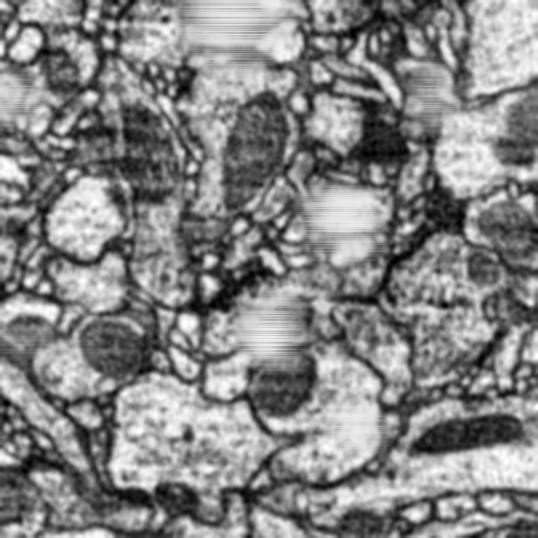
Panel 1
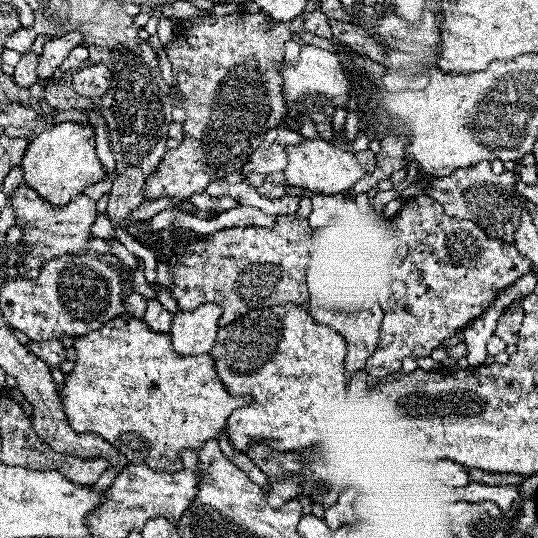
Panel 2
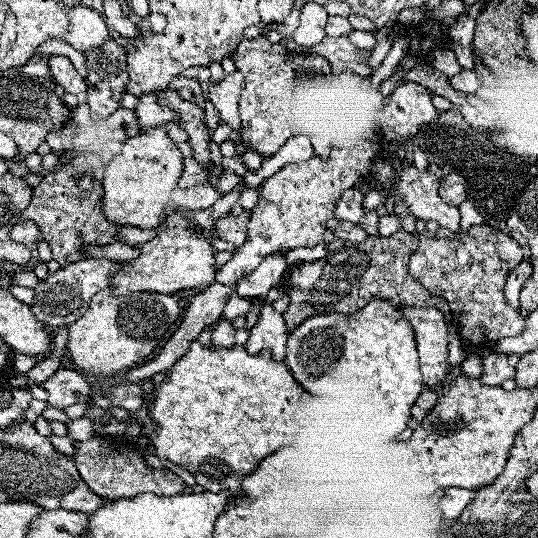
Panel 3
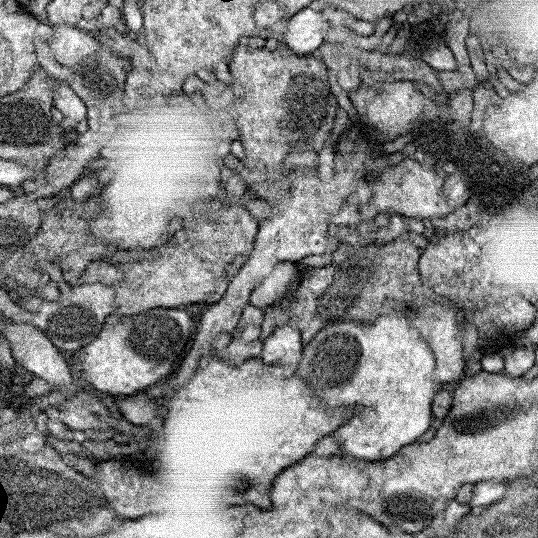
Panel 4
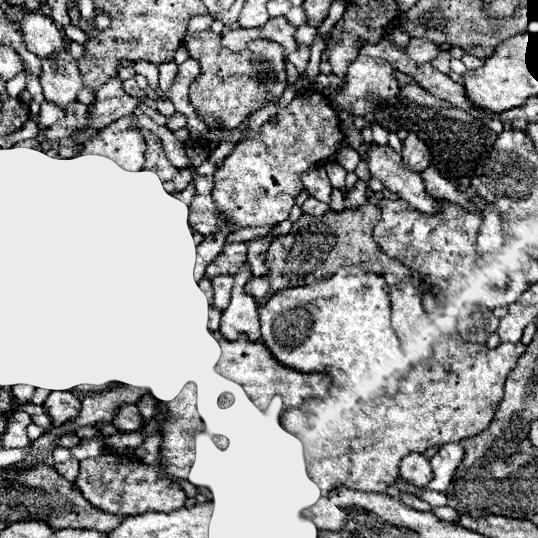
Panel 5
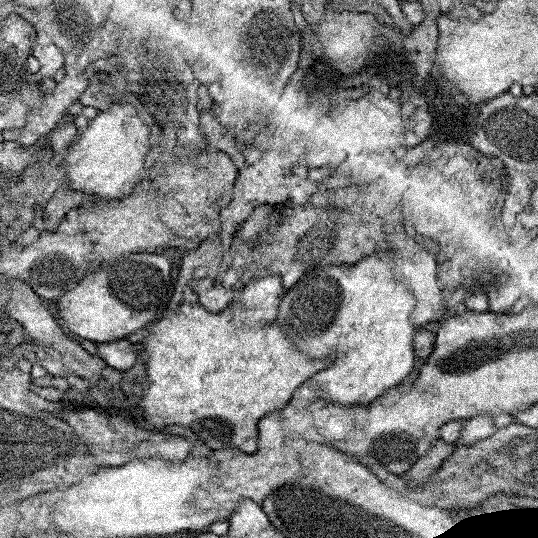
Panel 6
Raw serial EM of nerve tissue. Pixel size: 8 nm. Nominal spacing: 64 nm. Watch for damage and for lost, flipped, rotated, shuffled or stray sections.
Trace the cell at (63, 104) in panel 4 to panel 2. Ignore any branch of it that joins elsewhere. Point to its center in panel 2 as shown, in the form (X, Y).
(26, 76)

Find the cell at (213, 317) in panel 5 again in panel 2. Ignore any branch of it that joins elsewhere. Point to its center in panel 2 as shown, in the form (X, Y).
(156, 318)

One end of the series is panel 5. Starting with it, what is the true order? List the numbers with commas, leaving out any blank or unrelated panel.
5, 3, 4, 6, 1, 2

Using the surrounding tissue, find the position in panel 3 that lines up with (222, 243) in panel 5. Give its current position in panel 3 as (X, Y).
(259, 258)

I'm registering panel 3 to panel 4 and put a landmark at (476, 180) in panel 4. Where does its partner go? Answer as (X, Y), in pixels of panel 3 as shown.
(470, 184)

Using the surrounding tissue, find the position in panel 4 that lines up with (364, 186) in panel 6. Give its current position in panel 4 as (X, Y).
(382, 247)

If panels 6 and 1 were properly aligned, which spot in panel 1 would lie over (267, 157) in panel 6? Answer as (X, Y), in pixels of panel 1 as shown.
(250, 228)

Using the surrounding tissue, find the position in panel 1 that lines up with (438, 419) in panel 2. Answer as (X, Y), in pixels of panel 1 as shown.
(473, 447)

